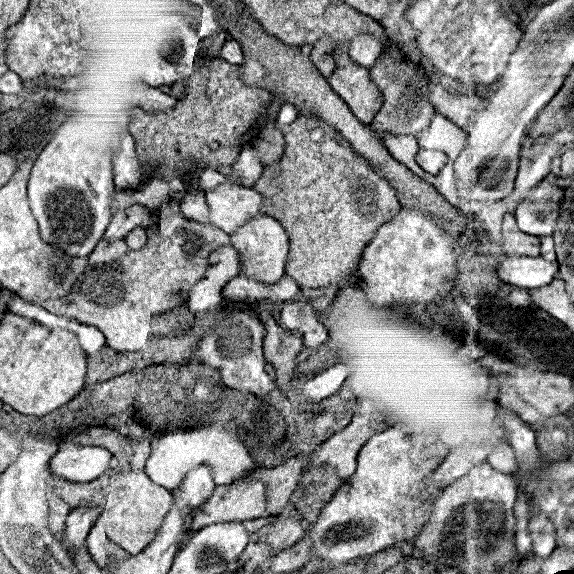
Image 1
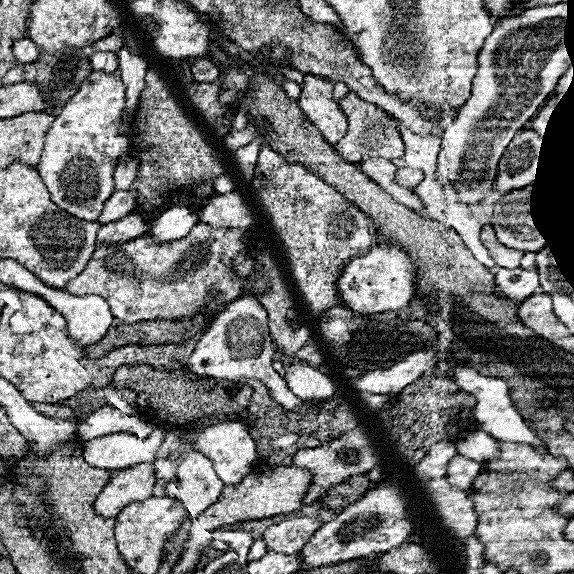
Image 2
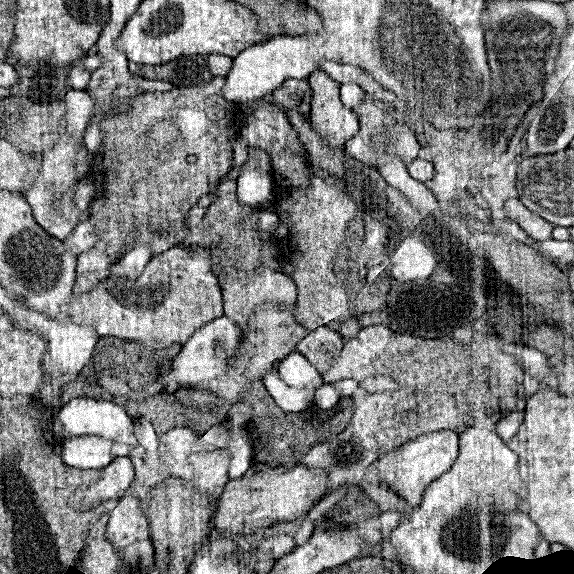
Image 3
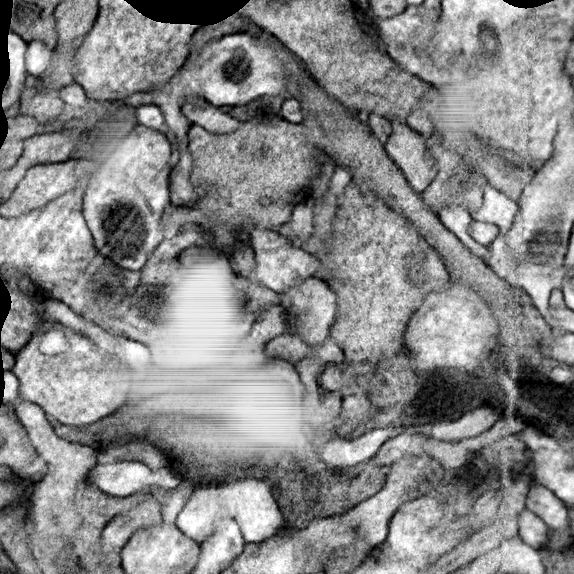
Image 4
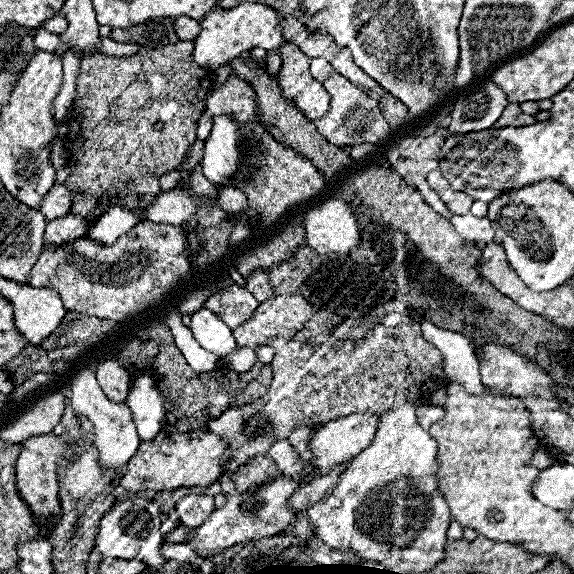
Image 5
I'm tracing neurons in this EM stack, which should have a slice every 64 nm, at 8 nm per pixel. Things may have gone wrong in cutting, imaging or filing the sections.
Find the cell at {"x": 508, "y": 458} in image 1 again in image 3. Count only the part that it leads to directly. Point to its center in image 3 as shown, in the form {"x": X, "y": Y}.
{"x": 509, "y": 426}

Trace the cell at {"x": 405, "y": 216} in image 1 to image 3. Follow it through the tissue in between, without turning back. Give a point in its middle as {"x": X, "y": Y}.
{"x": 413, "y": 261}

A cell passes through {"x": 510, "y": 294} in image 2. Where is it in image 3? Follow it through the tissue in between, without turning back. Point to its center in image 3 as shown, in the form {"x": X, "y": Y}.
{"x": 565, "y": 249}

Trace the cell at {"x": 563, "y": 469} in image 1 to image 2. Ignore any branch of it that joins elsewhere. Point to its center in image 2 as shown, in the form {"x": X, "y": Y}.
{"x": 569, "y": 482}

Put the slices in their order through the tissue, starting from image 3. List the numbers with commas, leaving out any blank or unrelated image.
3, 5, 2, 4, 1

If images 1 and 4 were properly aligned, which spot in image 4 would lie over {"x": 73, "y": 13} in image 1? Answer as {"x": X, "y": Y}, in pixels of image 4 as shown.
{"x": 141, "y": 27}

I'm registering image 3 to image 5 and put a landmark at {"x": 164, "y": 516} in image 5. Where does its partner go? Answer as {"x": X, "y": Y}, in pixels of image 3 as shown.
{"x": 252, "y": 547}

